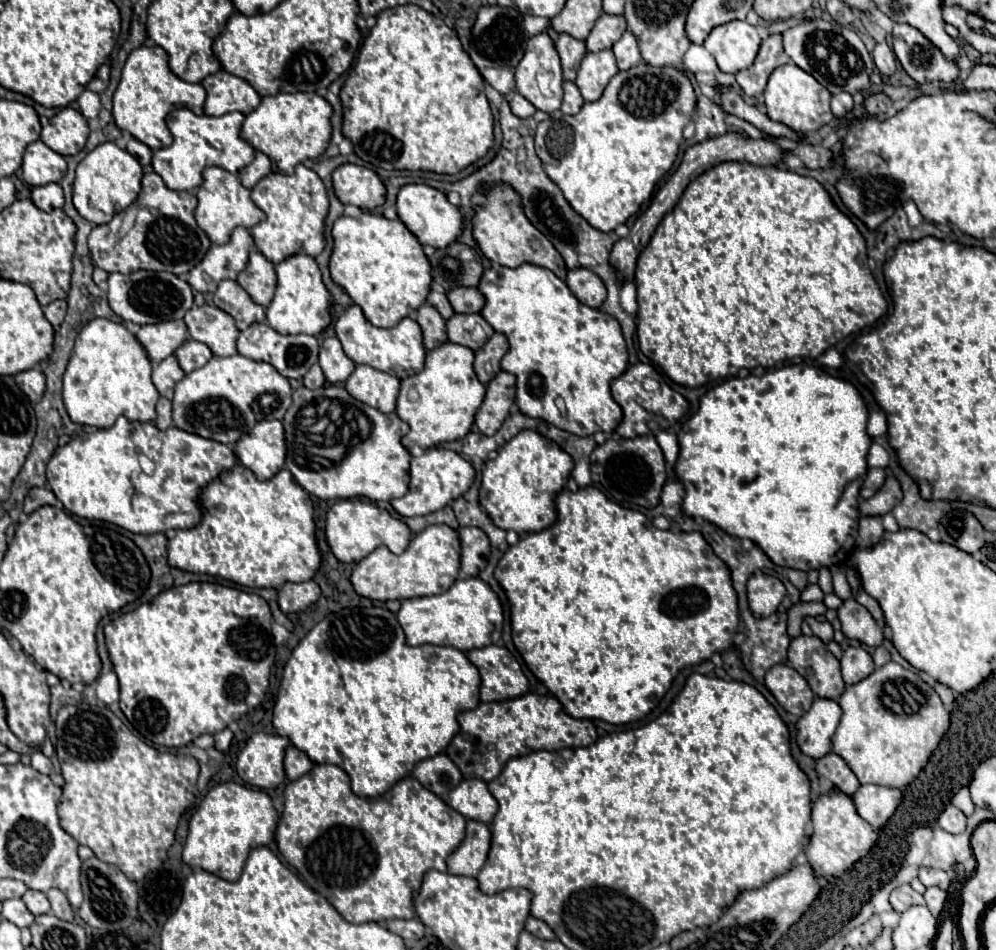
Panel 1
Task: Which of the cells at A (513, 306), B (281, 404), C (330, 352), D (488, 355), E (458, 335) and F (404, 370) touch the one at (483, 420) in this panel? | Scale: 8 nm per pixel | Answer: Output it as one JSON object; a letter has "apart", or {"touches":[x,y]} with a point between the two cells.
{"A":{"touches":[515,383]},"B":"apart","C":"apart","D":{"touches":[494,377]},"E":"apart","F":"apart"}

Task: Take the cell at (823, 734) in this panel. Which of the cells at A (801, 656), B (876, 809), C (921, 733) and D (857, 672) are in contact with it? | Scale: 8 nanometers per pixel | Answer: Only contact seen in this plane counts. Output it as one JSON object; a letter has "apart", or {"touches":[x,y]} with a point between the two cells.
{"A":{"touches":[826,697]},"B":"apart","C":{"touches":[837,724]},"D":"apart"}

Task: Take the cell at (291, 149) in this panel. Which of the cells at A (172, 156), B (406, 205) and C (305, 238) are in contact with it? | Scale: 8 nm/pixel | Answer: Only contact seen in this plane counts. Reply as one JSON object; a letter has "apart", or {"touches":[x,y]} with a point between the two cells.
{"A":{"touches":[243,137]},"B":"apart","C":{"touches":[288,173]}}

